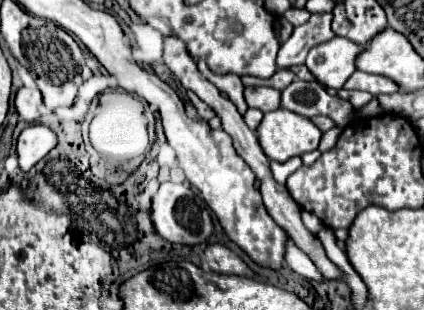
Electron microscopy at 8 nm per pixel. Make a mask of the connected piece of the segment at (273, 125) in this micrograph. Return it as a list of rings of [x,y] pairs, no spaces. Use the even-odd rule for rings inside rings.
[[[284,108],[266,112],[258,126],[258,142],[266,156],[276,162],[316,150],[320,136],[322,132],[308,118]]]

